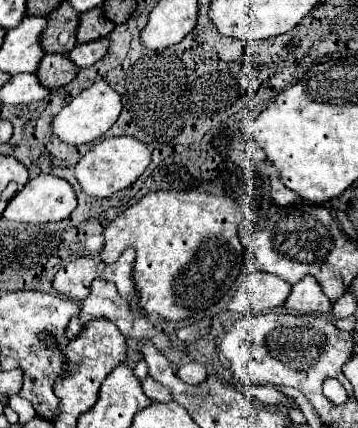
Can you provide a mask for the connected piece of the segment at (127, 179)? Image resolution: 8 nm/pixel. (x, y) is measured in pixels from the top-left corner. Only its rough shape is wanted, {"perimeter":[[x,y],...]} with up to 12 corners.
{"perimeter":[[132,137],[96,143],[76,165],[82,191],[130,187],[152,153]]}

